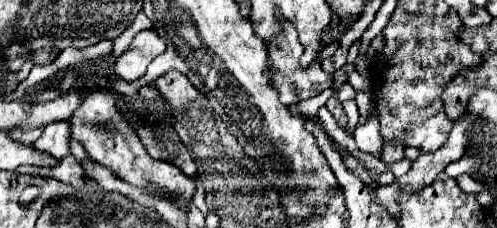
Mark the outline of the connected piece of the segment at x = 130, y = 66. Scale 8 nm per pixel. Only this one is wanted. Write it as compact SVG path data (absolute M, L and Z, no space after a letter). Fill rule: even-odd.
M142 30L140 34L136 34L128 52L124 52L116 60L114 72L126 82L134 82L144 76L148 64L164 50L166 50L164 40L156 34L156 30Z

